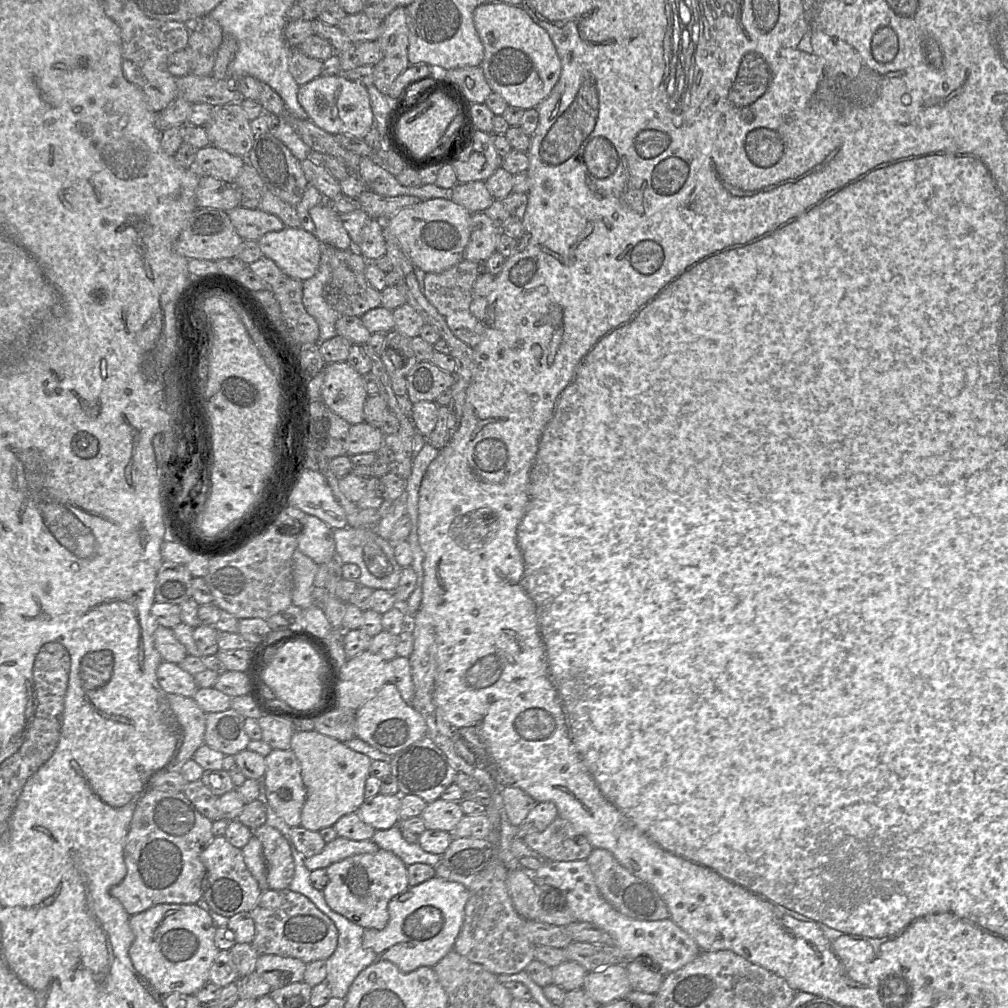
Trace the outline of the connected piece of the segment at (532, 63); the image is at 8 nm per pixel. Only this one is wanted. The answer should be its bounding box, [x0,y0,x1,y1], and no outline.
[473,1,561,110]

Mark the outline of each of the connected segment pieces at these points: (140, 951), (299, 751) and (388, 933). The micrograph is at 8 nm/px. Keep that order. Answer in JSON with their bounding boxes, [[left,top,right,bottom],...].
[[128,904,219,995],[291,730,371,832],[362,877,469,973]]

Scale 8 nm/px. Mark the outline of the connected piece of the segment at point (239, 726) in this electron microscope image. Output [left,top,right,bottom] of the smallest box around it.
[204,708,250,756]

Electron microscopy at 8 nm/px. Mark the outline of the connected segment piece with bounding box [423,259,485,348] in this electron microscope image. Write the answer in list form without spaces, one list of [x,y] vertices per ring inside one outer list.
[[[462,259],[455,266],[441,273],[426,273],[423,294],[444,317],[451,332],[461,341],[474,348],[483,338],[485,326],[470,311],[473,285],[483,270],[483,262]]]

